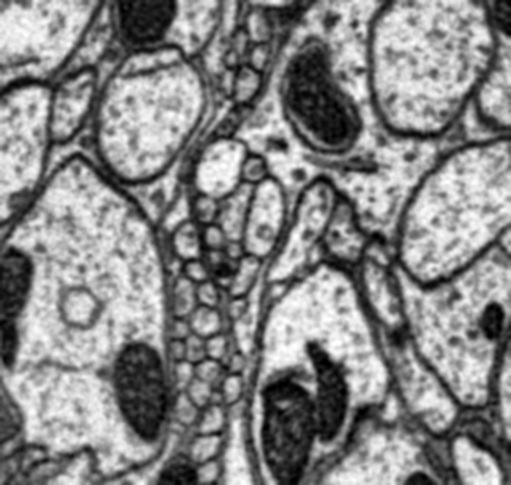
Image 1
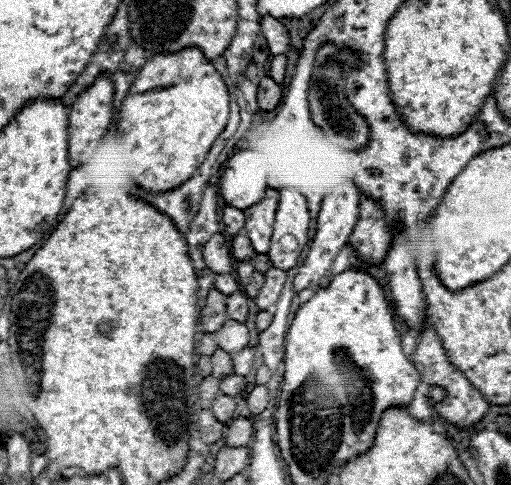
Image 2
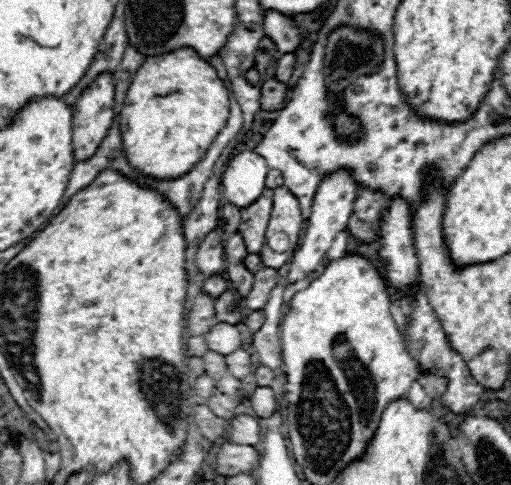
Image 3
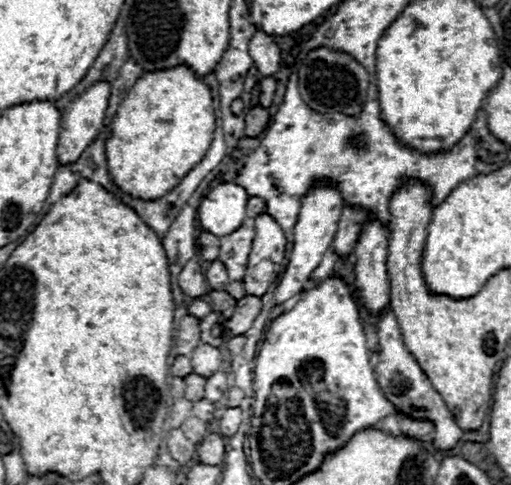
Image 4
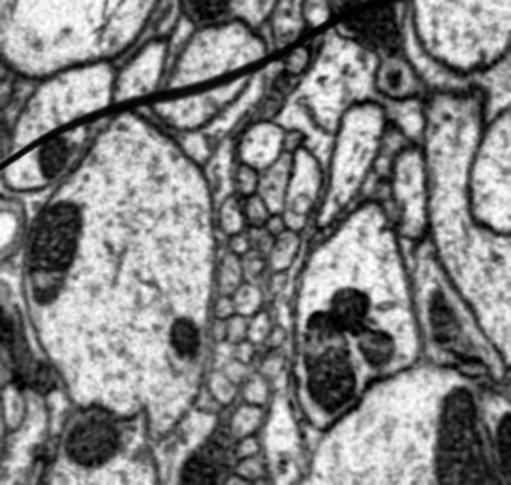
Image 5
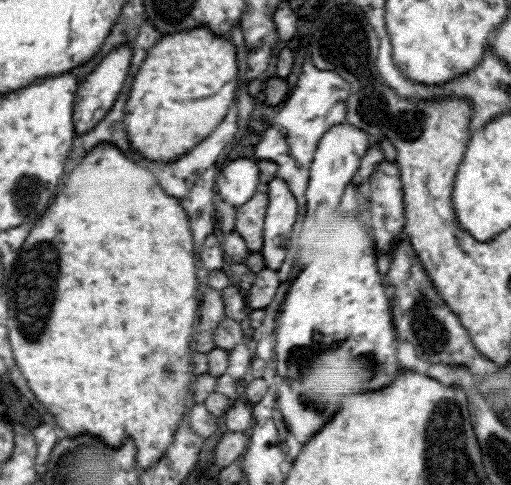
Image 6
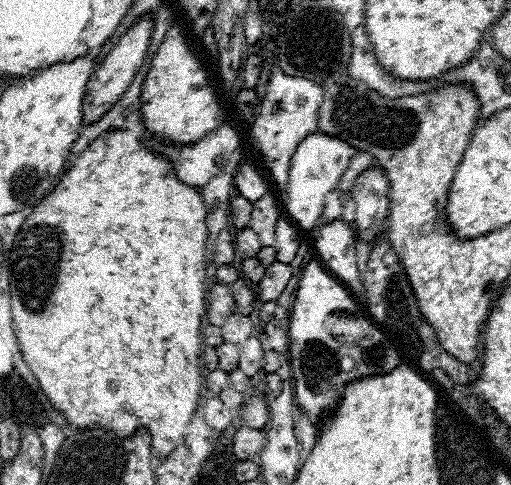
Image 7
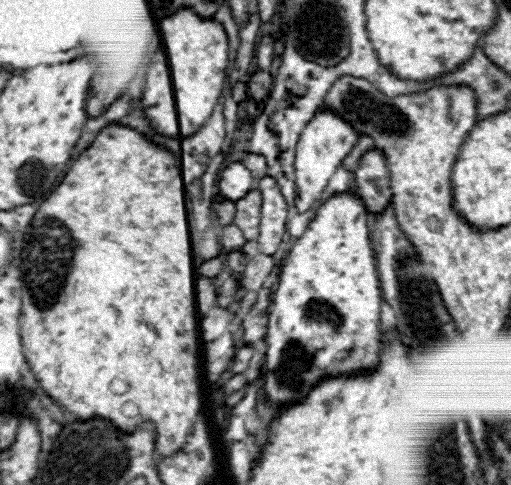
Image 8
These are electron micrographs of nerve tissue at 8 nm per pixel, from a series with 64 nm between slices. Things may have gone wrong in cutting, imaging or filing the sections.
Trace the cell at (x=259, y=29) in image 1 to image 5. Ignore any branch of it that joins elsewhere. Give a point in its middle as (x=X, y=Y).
(x=318, y=12)

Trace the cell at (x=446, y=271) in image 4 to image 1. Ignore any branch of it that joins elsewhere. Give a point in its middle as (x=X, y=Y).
(x=480, y=190)

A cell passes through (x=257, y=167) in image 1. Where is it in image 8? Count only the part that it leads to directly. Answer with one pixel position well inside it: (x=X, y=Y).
(x=258, y=166)

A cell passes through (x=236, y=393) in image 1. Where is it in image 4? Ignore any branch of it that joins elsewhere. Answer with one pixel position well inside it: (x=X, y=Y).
(x=231, y=421)

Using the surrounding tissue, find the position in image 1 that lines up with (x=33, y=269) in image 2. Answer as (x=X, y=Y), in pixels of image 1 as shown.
(x=11, y=239)

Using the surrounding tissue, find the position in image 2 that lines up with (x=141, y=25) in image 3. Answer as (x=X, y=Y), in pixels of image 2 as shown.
(x=149, y=15)

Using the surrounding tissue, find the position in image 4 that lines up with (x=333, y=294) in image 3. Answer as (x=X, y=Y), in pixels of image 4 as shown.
(x=313, y=328)

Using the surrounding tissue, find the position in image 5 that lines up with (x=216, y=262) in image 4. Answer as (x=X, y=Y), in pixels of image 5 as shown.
(x=254, y=198)

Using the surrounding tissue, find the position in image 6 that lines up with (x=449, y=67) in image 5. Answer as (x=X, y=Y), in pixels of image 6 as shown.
(x=425, y=95)

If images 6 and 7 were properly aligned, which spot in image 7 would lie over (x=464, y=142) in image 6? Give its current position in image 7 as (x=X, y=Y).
(x=462, y=146)

